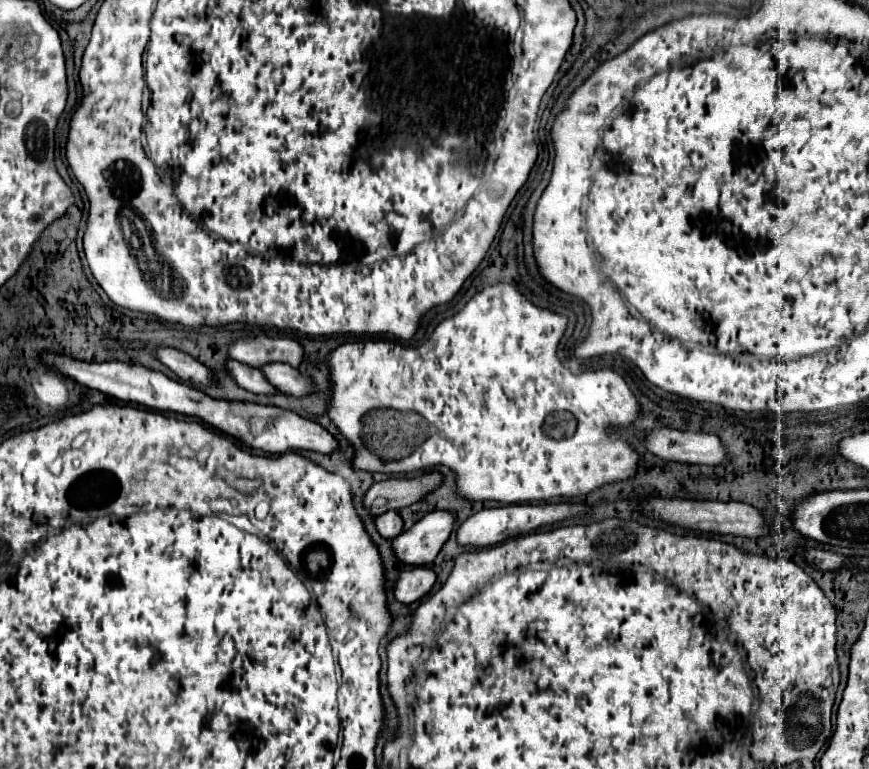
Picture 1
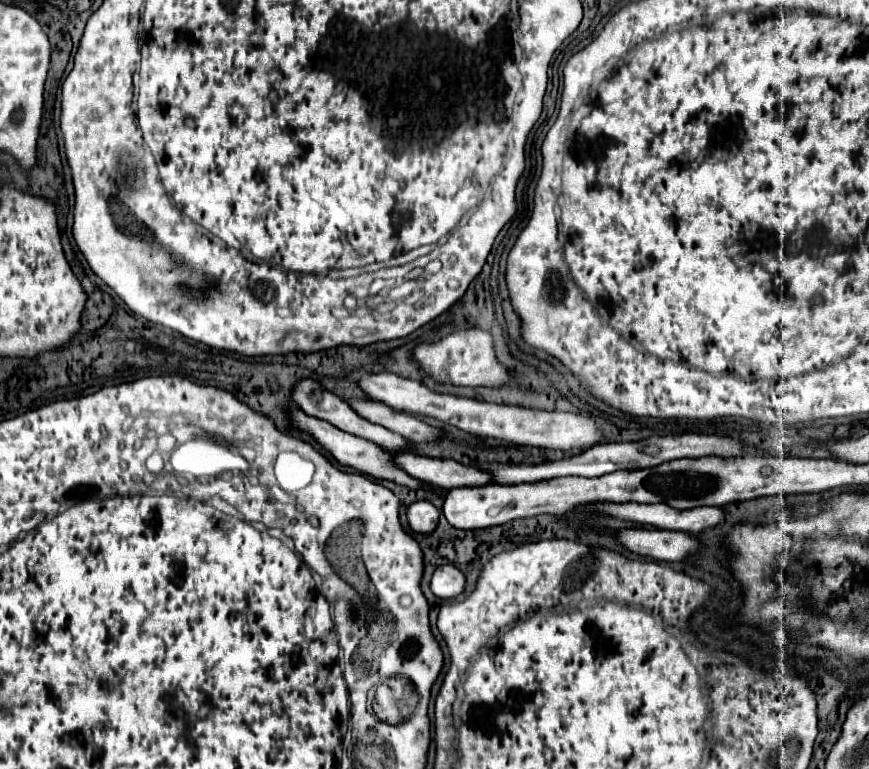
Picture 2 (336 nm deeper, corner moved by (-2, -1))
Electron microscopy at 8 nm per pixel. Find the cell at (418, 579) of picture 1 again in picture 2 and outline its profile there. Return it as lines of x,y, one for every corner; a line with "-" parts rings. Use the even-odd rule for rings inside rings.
440,566
436,568
430,588
434,592
434,596
442,598
442,600
452,600
458,598
464,592
466,586
466,576
462,570
458,570
456,566

